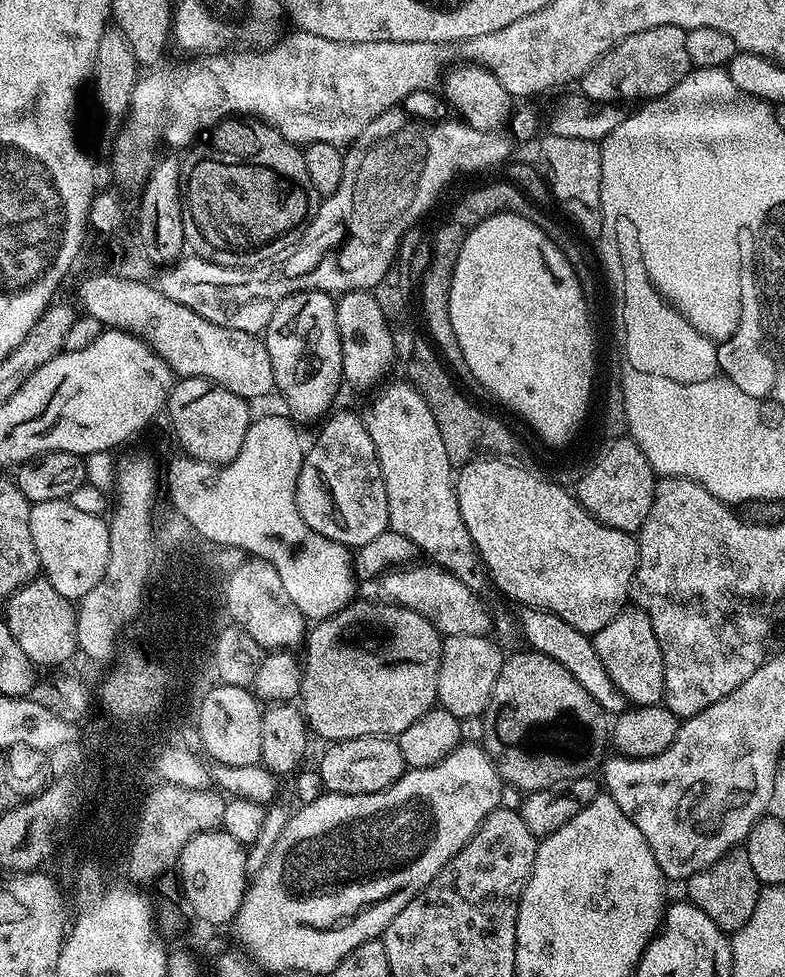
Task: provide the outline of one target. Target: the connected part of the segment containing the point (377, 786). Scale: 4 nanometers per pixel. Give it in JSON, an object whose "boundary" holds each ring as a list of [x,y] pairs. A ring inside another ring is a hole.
{"boundary":[[[363,736],[353,740],[337,740],[329,743],[318,764],[323,787],[329,792],[342,794],[370,794],[381,792],[403,776],[406,765],[402,750],[398,750],[395,739],[387,736]]]}

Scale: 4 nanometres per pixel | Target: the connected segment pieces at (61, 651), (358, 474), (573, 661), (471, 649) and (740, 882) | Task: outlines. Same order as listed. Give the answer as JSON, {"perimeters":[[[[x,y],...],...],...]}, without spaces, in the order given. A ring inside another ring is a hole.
{"perimeters":[[[[37,578],[31,580],[28,584],[23,584],[6,601],[6,608],[8,608],[6,619],[10,626],[10,634],[14,634],[18,646],[22,646],[22,651],[26,654],[26,658],[30,658],[33,664],[39,666],[41,669],[52,668],[55,664],[66,663],[72,655],[77,655],[76,608],[73,601],[62,598],[62,594],[58,594],[58,590],[54,590],[54,586],[50,586],[48,580]]],[[[335,412],[323,421],[325,424],[317,434],[316,441],[304,453],[302,470],[296,479],[296,509],[310,530],[322,538],[333,540],[335,544],[341,544],[343,548],[355,550],[378,538],[378,534],[389,531],[386,486],[374,442],[363,419],[352,412]]],[[[524,608],[521,613],[521,616],[518,616],[518,626],[523,639],[524,636],[528,639],[531,651],[546,654],[546,658],[554,658],[558,666],[566,666],[574,682],[578,682],[578,686],[582,686],[582,690],[586,690],[586,694],[590,694],[590,698],[594,698],[594,702],[598,702],[604,712],[620,714],[629,707],[628,699],[624,697],[622,690],[618,690],[610,674],[606,674],[606,666],[602,666],[602,658],[598,658],[598,650],[594,650],[589,633],[574,630],[574,626],[570,626],[570,622],[562,622],[558,614],[550,614],[537,608]]],[[[488,636],[447,637],[444,641],[444,654],[440,659],[440,674],[438,676],[438,690],[436,691],[439,707],[450,710],[450,714],[459,717],[478,716],[487,712],[488,703],[494,690],[494,682],[498,682],[498,674],[506,659],[505,653],[500,653],[499,647],[501,648],[501,645]]],[[[744,850],[727,852],[721,860],[688,879],[686,888],[690,903],[698,906],[698,910],[702,910],[702,914],[706,914],[706,918],[713,920],[726,934],[734,934],[739,928],[745,928],[762,891],[758,878],[754,878],[747,851]]]]}

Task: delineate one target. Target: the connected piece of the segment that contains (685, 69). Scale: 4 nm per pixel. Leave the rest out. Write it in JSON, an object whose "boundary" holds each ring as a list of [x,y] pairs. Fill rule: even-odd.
{"boundary":[[[654,26],[650,30],[642,30],[638,34],[630,34],[622,42],[613,46],[606,55],[598,58],[594,65],[594,76],[598,76],[604,86],[622,88],[624,94],[612,96],[612,104],[621,102],[647,102],[658,96],[664,96],[682,78],[693,71],[690,54],[686,54],[686,31],[674,26]]]}

